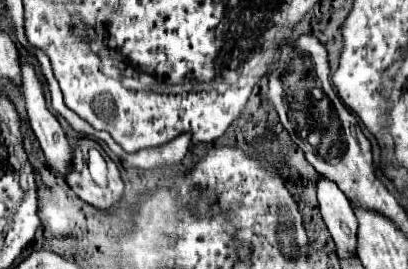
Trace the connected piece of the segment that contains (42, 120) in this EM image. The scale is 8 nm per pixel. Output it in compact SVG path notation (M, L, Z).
M21 61L21 73L23 73L23 97L27 103L31 129L41 143L49 167L53 167L61 177L67 177L73 165L73 149L57 117L47 109L43 87L37 79L35 67L31 63Z

